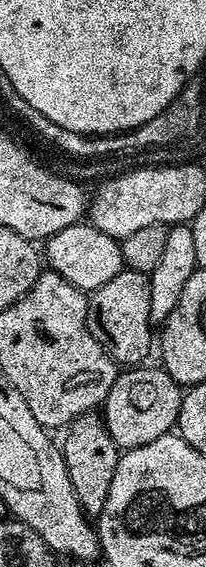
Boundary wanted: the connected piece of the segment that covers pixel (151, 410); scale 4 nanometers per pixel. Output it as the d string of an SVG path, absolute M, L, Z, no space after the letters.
M148 367L125 368L117 376L114 387L110 387L110 395L102 406L104 426L110 439L114 439L116 448L121 451L154 443L154 439L177 428L182 386L163 367L144 368Z

